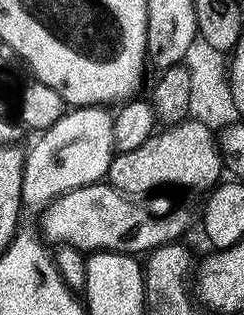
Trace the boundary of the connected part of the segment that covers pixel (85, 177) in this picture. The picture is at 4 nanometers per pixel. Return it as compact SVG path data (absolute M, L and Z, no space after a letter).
M75 106L64 111L63 115L50 121L51 128L47 128L39 136L39 141L30 149L26 149L23 157L23 170L33 172L33 188L35 192L45 198L46 204L52 204L63 192L80 188L92 182L99 182L106 177L112 156L116 155L113 126L115 117L103 106Z

